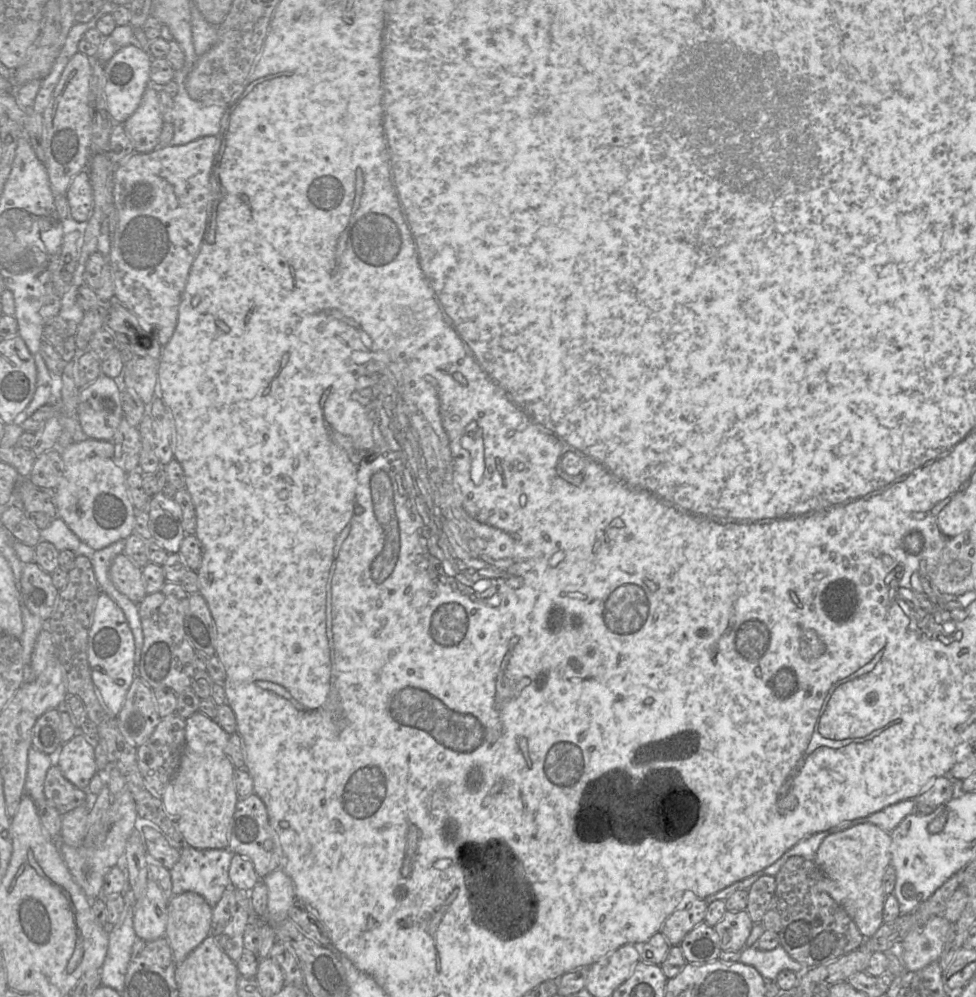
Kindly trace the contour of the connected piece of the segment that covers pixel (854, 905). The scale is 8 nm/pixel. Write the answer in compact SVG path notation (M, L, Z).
M868 823L841 829L823 839L814 860L824 873L824 890L846 910L865 938L872 937L884 923L883 877L891 864L890 833Z

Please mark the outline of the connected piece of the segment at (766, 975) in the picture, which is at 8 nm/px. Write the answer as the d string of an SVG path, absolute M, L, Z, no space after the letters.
M781 944L773 950L746 946L741 951L740 962L753 966L766 981L776 981L779 973L785 969L792 970L798 975L811 969L794 960Z

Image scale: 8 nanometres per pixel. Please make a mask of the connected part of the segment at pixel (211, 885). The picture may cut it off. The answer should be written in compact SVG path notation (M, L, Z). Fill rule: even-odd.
M183 846L177 863L169 870L172 894L179 895L191 891L202 896L211 908L214 908L221 899L223 892L231 886L229 866L234 853L227 848L223 849L195 849Z

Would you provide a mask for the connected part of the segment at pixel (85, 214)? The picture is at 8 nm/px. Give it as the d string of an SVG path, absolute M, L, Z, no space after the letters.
M87 170L73 177L66 198L70 217L79 223L87 222L93 210L93 189Z

